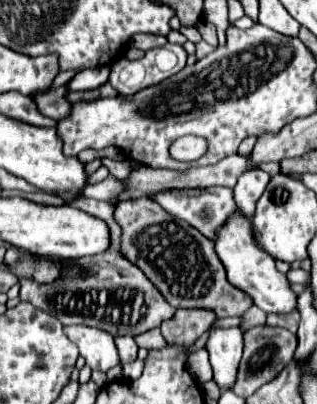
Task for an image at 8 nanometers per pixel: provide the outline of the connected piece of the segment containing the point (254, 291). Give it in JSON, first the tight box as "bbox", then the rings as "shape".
{"bbox":[215,213,297,315],"shape":[[[235,213],[229,219],[229,223],[217,231],[215,251],[221,259],[221,263],[225,265],[229,283],[239,287],[247,295],[251,295],[253,303],[259,309],[263,309],[265,313],[277,313],[277,315],[297,311],[297,295],[293,293],[287,275],[279,273],[275,267],[275,261],[269,259],[269,255],[265,255],[261,251],[261,247],[257,247],[257,243],[253,243],[251,221],[247,221],[243,215]]]}

